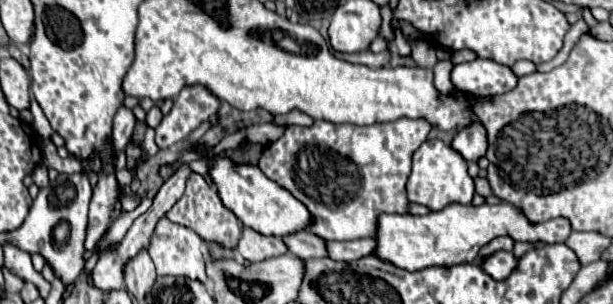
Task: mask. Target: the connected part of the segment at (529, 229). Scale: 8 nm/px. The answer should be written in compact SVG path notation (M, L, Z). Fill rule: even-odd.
M452 203L440 211L430 211L428 215L380 213L376 219L376 249L372 251L372 255L400 269L420 271L432 265L474 263L480 247L500 235L510 235L514 241L564 243L570 233L572 233L570 221L566 221L564 217L550 219L542 225L534 225L526 221L526 215L520 213L510 203L498 203L498 205L486 203L480 207Z

